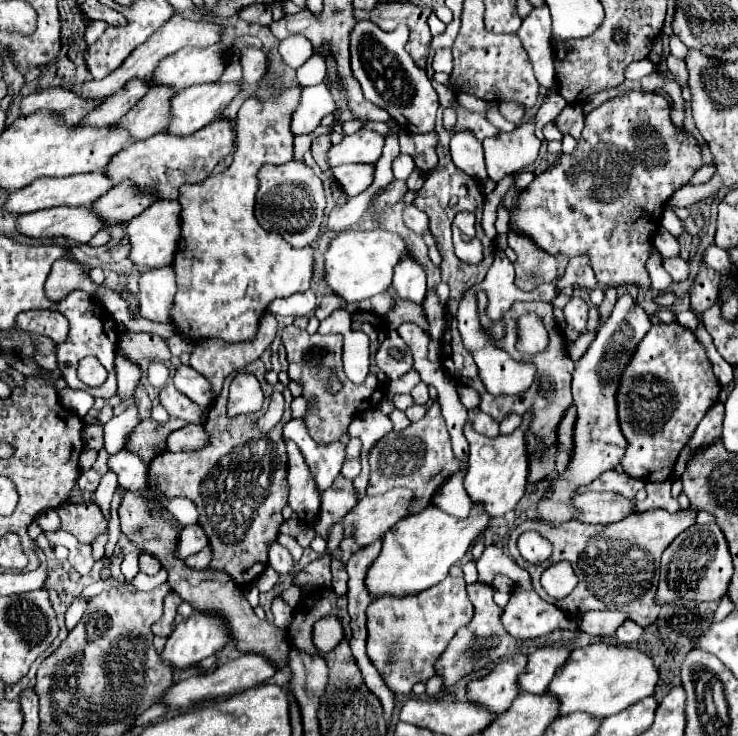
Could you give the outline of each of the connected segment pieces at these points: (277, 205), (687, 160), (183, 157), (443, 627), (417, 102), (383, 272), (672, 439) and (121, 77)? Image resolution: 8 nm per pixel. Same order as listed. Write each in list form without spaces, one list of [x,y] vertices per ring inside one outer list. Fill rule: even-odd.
[[[286,162],[280,166],[264,164],[258,172],[260,188],[256,194],[256,218],[262,228],[278,232],[290,246],[310,246],[320,232],[326,214],[326,196],[322,180],[304,162]]]
[[[626,92],[622,96],[614,96],[610,98],[608,102],[600,104],[598,108],[594,108],[590,114],[586,114],[586,122],[584,122],[584,130],[582,130],[582,138],[578,140],[578,146],[574,148],[572,154],[560,154],[556,164],[552,164],[546,172],[538,174],[534,178],[534,182],[530,182],[528,188],[524,188],[520,194],[518,194],[518,200],[516,204],[510,208],[510,222],[508,222],[508,228],[510,232],[516,232],[516,234],[522,234],[526,238],[530,238],[536,246],[540,246],[544,252],[556,256],[556,254],[564,254],[564,256],[588,256],[590,258],[590,264],[592,264],[592,270],[596,274],[596,280],[604,286],[622,286],[622,284],[634,284],[634,286],[640,286],[640,288],[646,288],[650,290],[652,284],[650,284],[650,276],[648,276],[648,268],[646,268],[646,262],[654,250],[652,246],[652,236],[658,232],[658,224],[660,224],[660,216],[664,212],[664,204],[670,200],[670,196],[680,190],[682,186],[686,186],[690,182],[690,178],[700,170],[702,166],[702,150],[700,146],[696,144],[696,138],[690,134],[690,132],[684,132],[682,128],[674,126],[672,118],[670,118],[670,110],[672,110],[672,104],[658,92],[652,92],[652,94],[642,94],[642,92]]]
[[[216,120],[204,128],[200,128],[198,132],[190,134],[190,136],[174,136],[168,132],[158,132],[154,136],[150,136],[148,140],[142,142],[132,142],[130,146],[126,146],[122,152],[118,152],[108,168],[106,174],[114,180],[114,184],[120,184],[120,180],[130,178],[134,184],[150,190],[156,188],[160,192],[160,198],[178,198],[178,188],[184,182],[200,182],[204,180],[214,166],[232,152],[234,146],[234,128],[230,124],[230,120]]]
[[[446,578],[438,586],[418,594],[376,598],[368,606],[368,658],[394,694],[410,694],[416,682],[434,676],[434,662],[444,652],[458,628],[466,626],[474,614],[464,580]]]
[[[356,22],[350,32],[350,54],[352,54],[352,74],[360,82],[364,96],[384,108],[394,122],[406,132],[424,134],[434,130],[436,112],[440,100],[424,68],[418,68],[410,54],[404,50],[408,42],[408,32],[384,32],[374,26],[374,22]]]
[[[374,230],[374,232],[342,232],[328,246],[326,258],[326,282],[328,286],[342,296],[346,302],[362,302],[378,292],[388,290],[394,274],[394,266],[408,254],[408,244],[394,232]]]
[[[678,322],[652,326],[646,338],[638,344],[634,358],[630,360],[630,366],[624,370],[618,390],[620,428],[628,440],[628,448],[622,458],[624,472],[644,482],[668,480],[672,476],[680,448],[692,436],[694,428],[698,426],[706,410],[712,406],[712,402],[718,398],[718,392],[720,382],[712,374],[712,364],[708,362],[704,348],[698,344],[696,336],[690,330],[682,328]]]
[[[174,14],[162,28],[158,28],[142,46],[138,46],[134,50],[134,54],[130,54],[130,58],[126,58],[126,62],[114,70],[112,74],[108,74],[102,80],[92,80],[86,82],[82,86],[70,86],[74,92],[86,96],[86,98],[106,98],[110,94],[114,94],[116,90],[120,90],[126,82],[134,80],[134,78],[144,78],[150,74],[150,70],[154,70],[154,66],[158,66],[158,62],[162,62],[162,58],[174,54],[176,50],[180,50],[182,46],[210,46],[214,42],[218,42],[224,34],[224,28],[216,22],[196,22],[190,18],[182,18],[180,14]]]

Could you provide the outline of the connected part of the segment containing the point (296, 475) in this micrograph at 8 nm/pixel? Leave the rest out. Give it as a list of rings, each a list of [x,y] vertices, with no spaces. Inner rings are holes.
[[[286,440],[288,450],[288,484],[290,484],[290,496],[288,504],[298,514],[302,524],[316,526],[318,522],[318,510],[320,510],[320,492],[314,484],[314,476],[310,474],[310,468],[306,466],[306,460],[302,458],[302,452],[298,446],[290,440]]]

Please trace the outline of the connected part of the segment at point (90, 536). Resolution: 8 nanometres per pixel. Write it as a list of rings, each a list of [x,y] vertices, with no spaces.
[[[66,504],[60,506],[56,512],[62,520],[62,530],[76,536],[82,544],[92,544],[100,534],[108,530],[108,522],[96,504]]]

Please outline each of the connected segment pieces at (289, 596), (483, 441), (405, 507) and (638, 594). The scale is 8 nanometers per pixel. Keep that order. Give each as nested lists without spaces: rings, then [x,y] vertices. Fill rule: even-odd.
[[[291,586],[288,589],[284,590],[282,594],[280,594],[286,602],[288,602],[288,605],[292,608],[296,608],[298,605],[298,602],[300,601],[302,597],[302,592],[299,588],[295,586]]]
[[[530,410],[522,416],[522,424],[508,436],[496,436],[486,438],[476,434],[470,428],[470,422],[464,428],[464,434],[470,442],[470,460],[468,460],[468,472],[466,472],[466,492],[474,502],[482,502],[486,512],[496,518],[504,516],[506,512],[514,510],[518,500],[524,496],[526,484],[528,484],[528,454],[526,454],[526,426],[530,424]]]
[[[394,488],[386,494],[364,496],[344,518],[344,526],[354,526],[354,538],[360,546],[368,546],[382,536],[406,514],[410,514],[410,490]]]
[[[686,508],[680,512],[668,512],[668,510],[646,510],[640,514],[632,514],[620,522],[614,524],[606,524],[606,526],[590,526],[590,524],[582,524],[578,520],[570,520],[560,524],[558,528],[554,526],[546,526],[544,522],[524,522],[520,524],[516,530],[512,530],[510,534],[510,556],[518,562],[518,566],[526,568],[532,576],[532,586],[534,590],[542,596],[542,592],[546,592],[540,586],[540,574],[542,570],[556,562],[556,560],[568,560],[576,572],[578,586],[574,588],[572,594],[568,594],[562,600],[552,600],[552,604],[562,606],[570,616],[578,616],[586,610],[608,610],[608,608],[616,608],[616,598],[618,598],[618,612],[628,614],[636,624],[640,626],[648,626],[656,620],[660,606],[658,602],[654,602],[654,590],[658,586],[658,570],[660,570],[660,556],[666,550],[666,546],[678,536],[682,534],[686,528],[690,528],[692,524],[696,524],[696,510],[694,508]],[[528,530],[536,530],[540,536],[544,536],[554,552],[546,562],[540,564],[528,564],[516,546],[516,540],[522,532]]]

